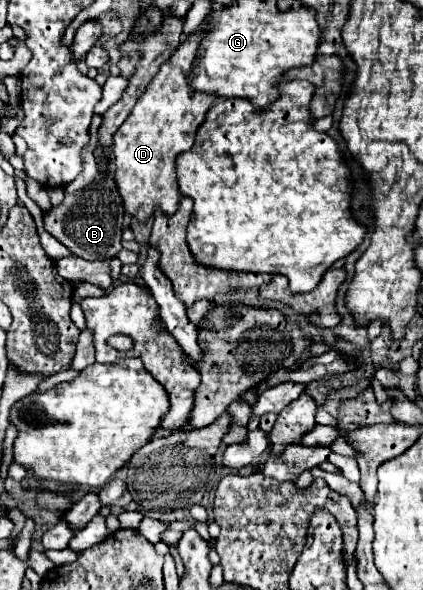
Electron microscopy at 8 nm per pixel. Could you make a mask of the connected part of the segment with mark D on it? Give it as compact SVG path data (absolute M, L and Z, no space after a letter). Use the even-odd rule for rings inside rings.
M201 29L189 35L161 65L145 93L137 99L131 115L113 135L113 177L117 191L123 199L125 211L133 213L139 223L145 223L157 209L165 211L165 215L173 215L173 211L177 211L181 195L177 191L175 157L193 145L195 131L215 101L215 95L195 93L187 85L187 75L191 71L197 45L203 37L199 31Z

